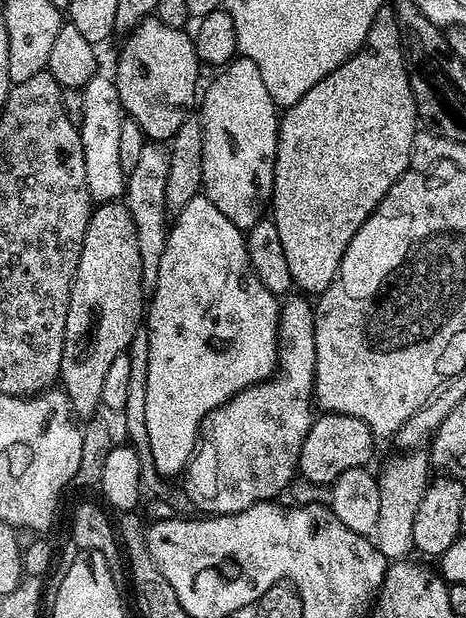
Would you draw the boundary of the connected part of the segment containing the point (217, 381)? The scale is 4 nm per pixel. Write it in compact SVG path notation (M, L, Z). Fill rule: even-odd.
M199 194L184 206L173 217L166 233L166 245L164 254L160 254L160 266L157 274L152 278L154 293L149 293L148 307L144 312L144 329L148 336L148 374L147 374L147 398L145 399L145 421L148 430L148 442L150 443L152 462L159 477L174 476L185 473L186 465L198 442L198 427L207 413L219 408L224 402L231 400L240 390L244 390L253 384L259 384L262 380L274 375L274 369L278 366L278 310L280 307L279 297L274 296L256 278L256 274L250 265L246 250L246 238L243 229L232 226L224 214L210 201L209 195Z

